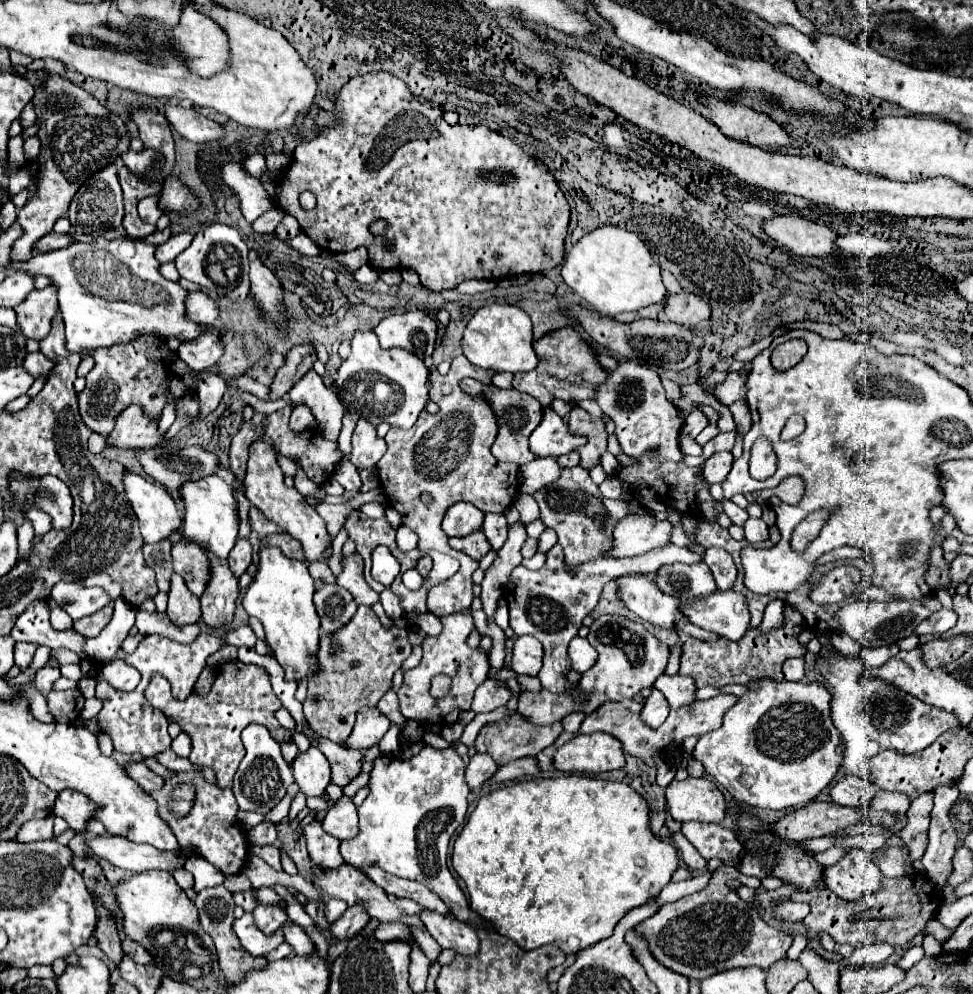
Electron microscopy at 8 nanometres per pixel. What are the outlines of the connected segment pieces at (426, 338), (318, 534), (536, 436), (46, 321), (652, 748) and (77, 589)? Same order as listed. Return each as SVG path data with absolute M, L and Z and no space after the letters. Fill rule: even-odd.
M414 309L402 315L390 315L382 319L374 333L378 335L384 349L402 347L424 359L430 357L436 347L438 323L428 311Z
M264 439L254 441L250 447L250 459L248 459L246 477L244 477L246 499L250 501L252 507L260 509L270 521L278 523L286 533L290 533L294 539L298 539L302 543L308 563L310 561L328 561L328 557L324 555L324 549L328 545L328 533L326 533L326 525L324 525L322 517L294 487L292 489L286 487L282 479L284 479L284 475L276 463L274 447Z
M552 409L544 411L540 425L530 435L530 451L538 457L560 457L584 445L584 435L572 435L568 425Z
M46 287L40 291L28 293L28 299L14 307L18 329L28 339L44 339L50 333L52 317L58 311L58 297L56 287Z
M718 695L718 697L706 699L706 701L696 701L692 705L684 705L680 709L670 709L668 719L658 729L652 729L640 719L640 711L644 707L644 701L642 703L638 703L634 699L624 699L624 701L616 701L616 703L610 701L610 703L604 703L602 707L598 707L594 713L590 713L584 719L584 733L602 731L602 733L614 735L622 743L622 747L628 755L634 755L634 757L642 759L648 767L656 767L656 763L652 759L654 753L666 755L670 745L682 745L682 741L690 735L704 735L706 731L718 729L720 723L722 723L724 713L734 703L736 703L734 695Z
M68 581L56 583L52 587L50 599L56 601L74 621L82 619L86 615L92 615L98 609L102 609L104 605L112 603L112 599L104 593L104 589L84 587L78 581L74 581L74 583L68 583Z

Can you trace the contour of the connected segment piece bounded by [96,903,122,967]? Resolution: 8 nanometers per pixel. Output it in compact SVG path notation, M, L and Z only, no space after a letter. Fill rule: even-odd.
M96 903L96 907L98 907L98 917L100 917L96 923L98 945L106 953L106 957L118 967L118 963L122 961L122 949L120 949L120 939L118 939L114 919L110 919L110 913L100 903Z

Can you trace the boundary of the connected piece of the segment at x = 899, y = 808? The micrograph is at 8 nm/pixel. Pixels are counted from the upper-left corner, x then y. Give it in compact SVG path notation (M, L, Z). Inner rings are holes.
M880 789L872 808L879 811L887 811L889 813L905 814L908 810L908 797L900 795L900 793L892 793L892 791L884 791Z

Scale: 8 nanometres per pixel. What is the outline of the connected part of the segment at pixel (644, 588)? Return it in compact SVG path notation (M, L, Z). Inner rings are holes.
M622 575L616 577L618 597L622 603L636 613L640 619L654 625L674 629L676 623L684 617L680 613L680 601L672 595L662 595L662 591L644 575Z

